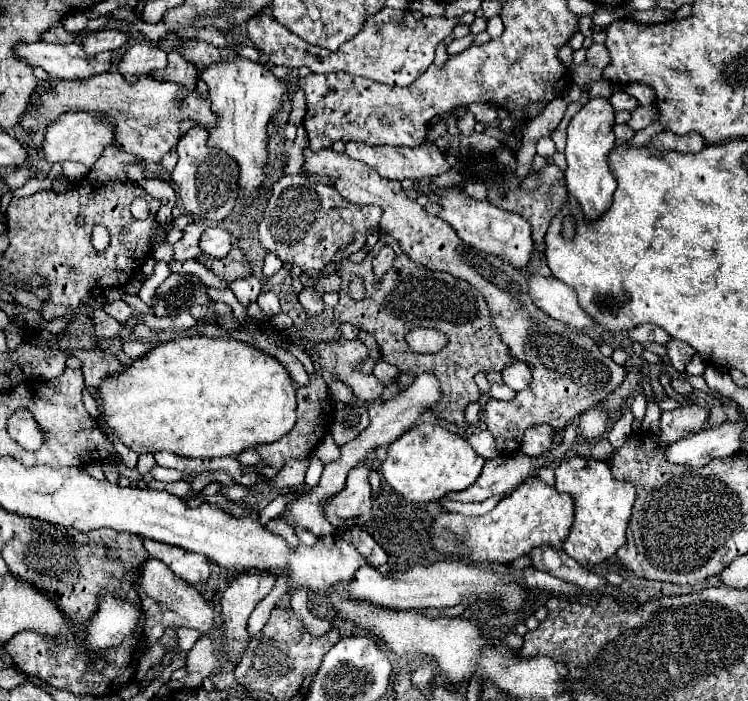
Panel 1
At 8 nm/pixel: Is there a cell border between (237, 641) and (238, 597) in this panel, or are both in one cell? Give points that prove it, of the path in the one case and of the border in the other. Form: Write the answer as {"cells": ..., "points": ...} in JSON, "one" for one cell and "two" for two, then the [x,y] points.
{"cells":"one","points":[[236,619]]}

